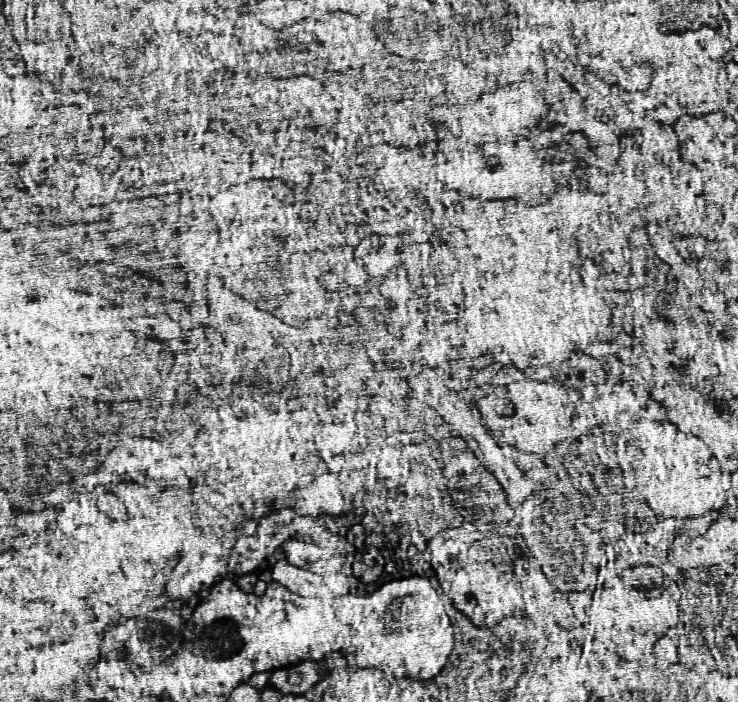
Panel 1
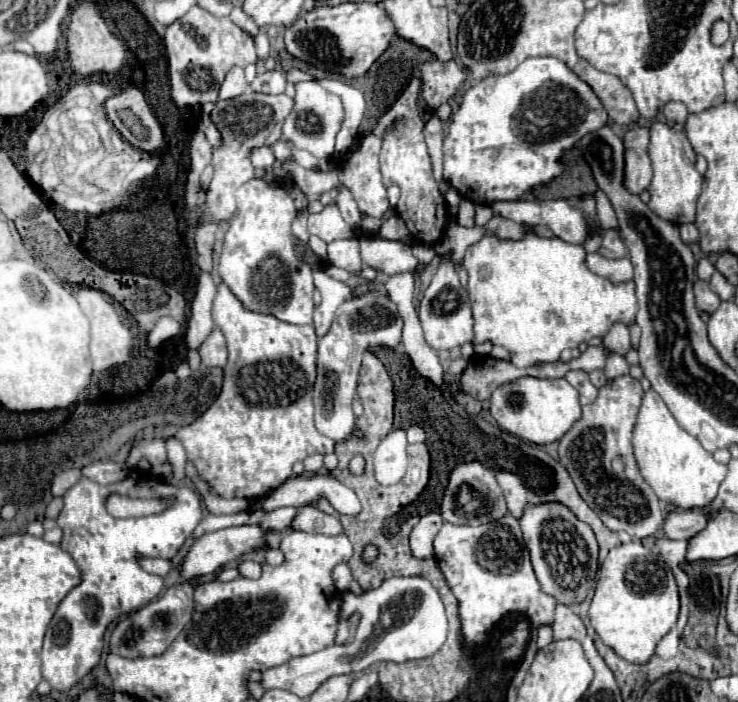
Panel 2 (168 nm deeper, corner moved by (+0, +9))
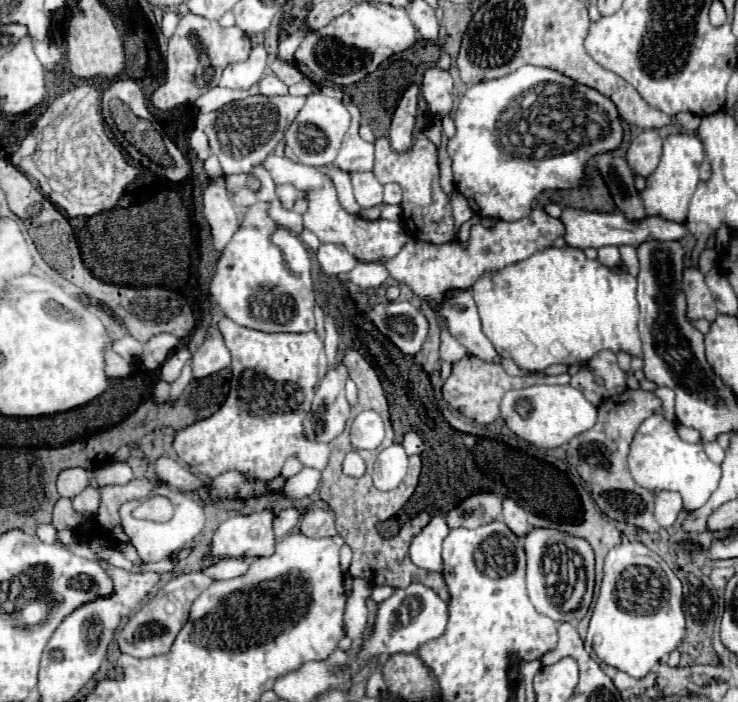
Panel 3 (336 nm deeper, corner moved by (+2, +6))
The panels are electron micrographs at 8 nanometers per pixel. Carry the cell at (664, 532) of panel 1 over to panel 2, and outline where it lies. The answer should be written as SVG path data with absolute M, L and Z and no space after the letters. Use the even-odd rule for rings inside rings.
M674 509L668 513L662 531L668 539L692 539L706 527L710 519L712 513L706 513L702 509Z

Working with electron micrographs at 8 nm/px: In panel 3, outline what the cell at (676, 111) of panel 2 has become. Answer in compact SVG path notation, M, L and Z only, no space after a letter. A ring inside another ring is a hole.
M678 112L678 114L674 116L674 120L676 120L686 132L694 132L694 130L698 128L698 124L700 124L700 118L694 116L694 114L690 114L690 112Z

